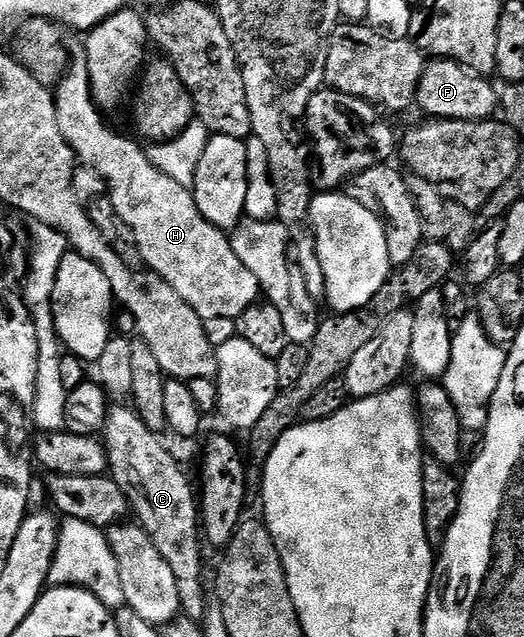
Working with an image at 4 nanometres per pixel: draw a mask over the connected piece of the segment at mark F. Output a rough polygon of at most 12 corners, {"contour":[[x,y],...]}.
{"contour":[[430,60],[416,108],[439,121],[483,121],[499,109],[486,74]]}

